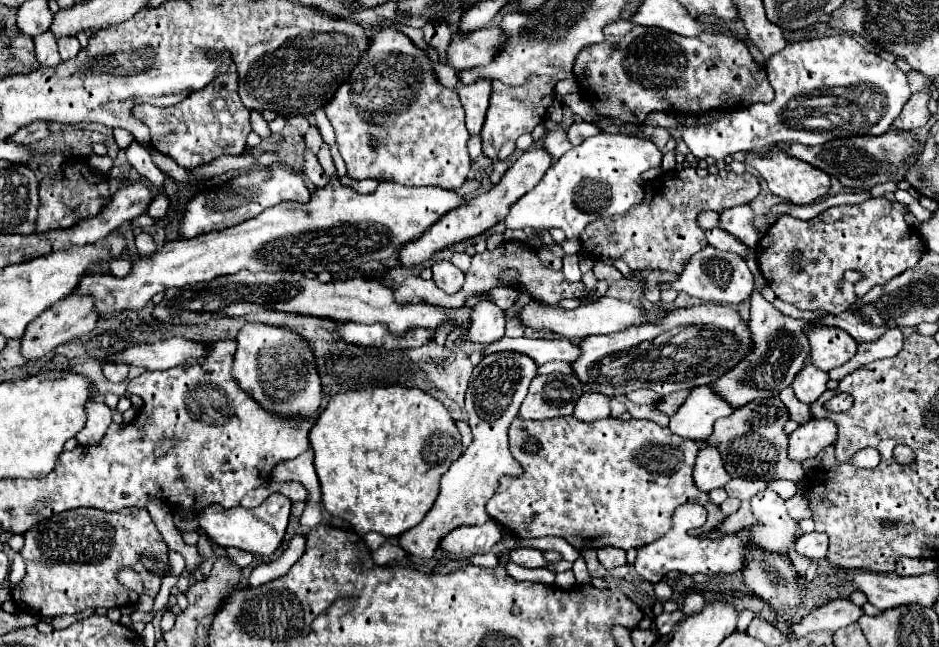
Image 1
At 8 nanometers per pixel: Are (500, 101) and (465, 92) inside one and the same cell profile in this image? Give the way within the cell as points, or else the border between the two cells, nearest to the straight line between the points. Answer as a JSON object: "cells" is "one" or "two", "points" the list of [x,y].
{"cells":"two","points":[[479,135],[481,133],[482,127],[484,126],[486,113],[488,112],[491,97],[491,80]]}

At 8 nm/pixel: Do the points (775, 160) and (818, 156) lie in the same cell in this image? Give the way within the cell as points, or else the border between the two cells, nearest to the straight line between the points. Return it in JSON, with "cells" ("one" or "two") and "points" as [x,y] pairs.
{"cells":"two","points":[[776,147],[781,148],[781,150],[784,150],[792,157],[806,161],[806,163],[810,163],[810,165],[825,171],[833,179]]}

